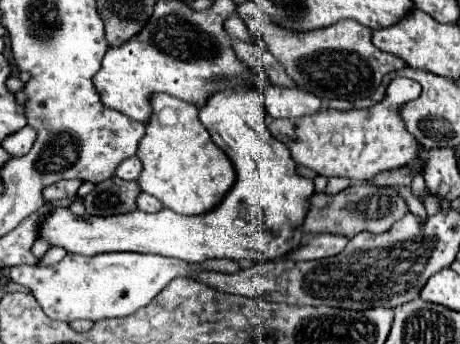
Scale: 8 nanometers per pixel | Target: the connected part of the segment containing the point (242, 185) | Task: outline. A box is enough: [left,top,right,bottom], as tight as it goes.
[40,88,314,264]

